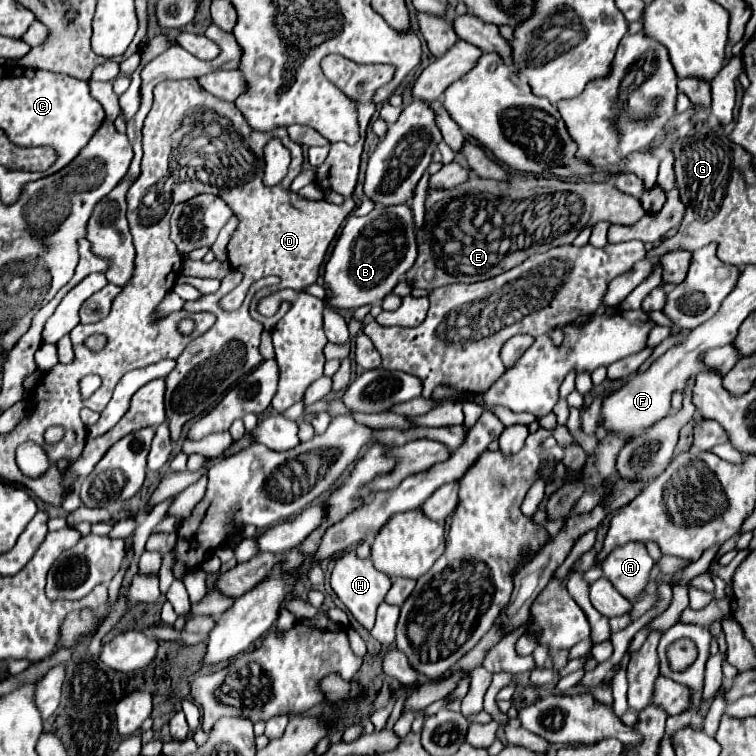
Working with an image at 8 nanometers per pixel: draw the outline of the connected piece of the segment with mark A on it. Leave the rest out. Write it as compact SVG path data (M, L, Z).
M629 542L615 548L607 560L599 566L605 572L605 578L631 602L635 602L651 582L653 558L647 554L645 546L639 542Z

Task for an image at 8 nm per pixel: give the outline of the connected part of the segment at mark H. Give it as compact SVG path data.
M349 550L341 558L337 558L337 562L335 562L335 568L333 568L333 574L331 574L331 586L333 586L335 594L339 596L339 600L355 616L355 620L361 626L365 626L367 630L371 630L373 624L375 624L375 612L377 612L379 604L385 600L385 594L391 588L391 578L385 576L383 572L375 570L375 566L369 558L361 560L361 558L357 558L357 554L353 550Z

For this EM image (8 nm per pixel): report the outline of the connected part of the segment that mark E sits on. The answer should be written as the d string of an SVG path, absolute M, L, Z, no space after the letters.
M471 176L465 184L451 190L429 190L425 202L425 226L417 230L419 256L413 268L405 274L413 288L439 288L453 282L479 282L493 278L537 252L547 252L555 246L571 244L577 234L589 226L595 208L593 182L565 182L559 178L511 178L507 182L483 180Z

